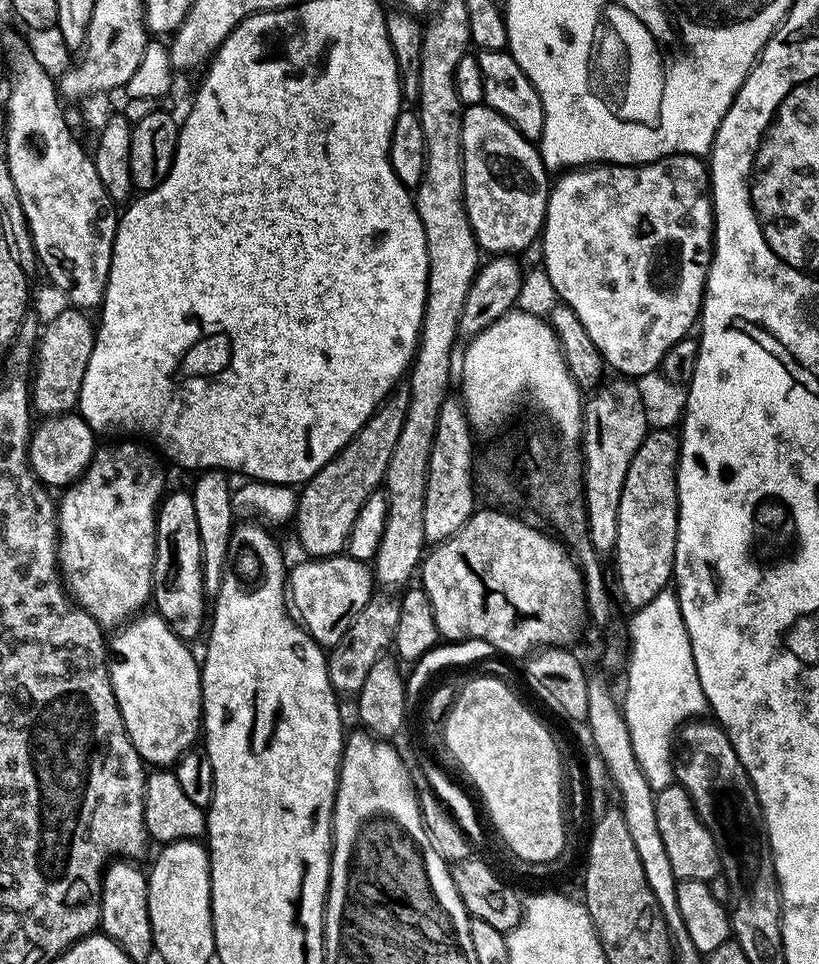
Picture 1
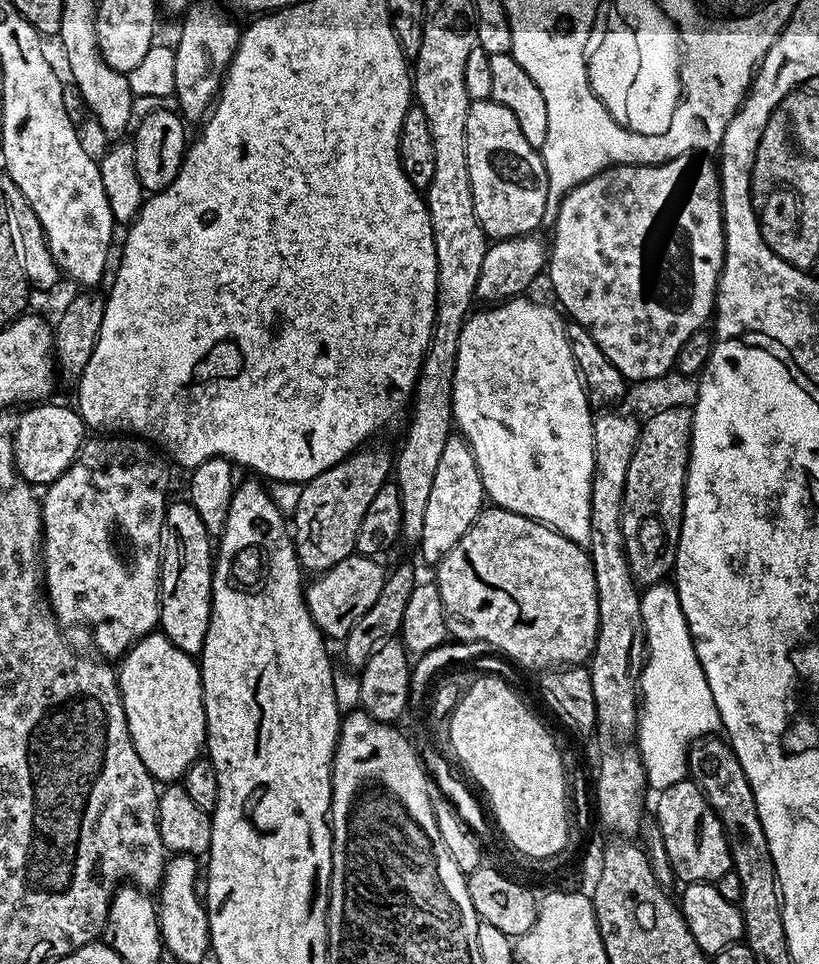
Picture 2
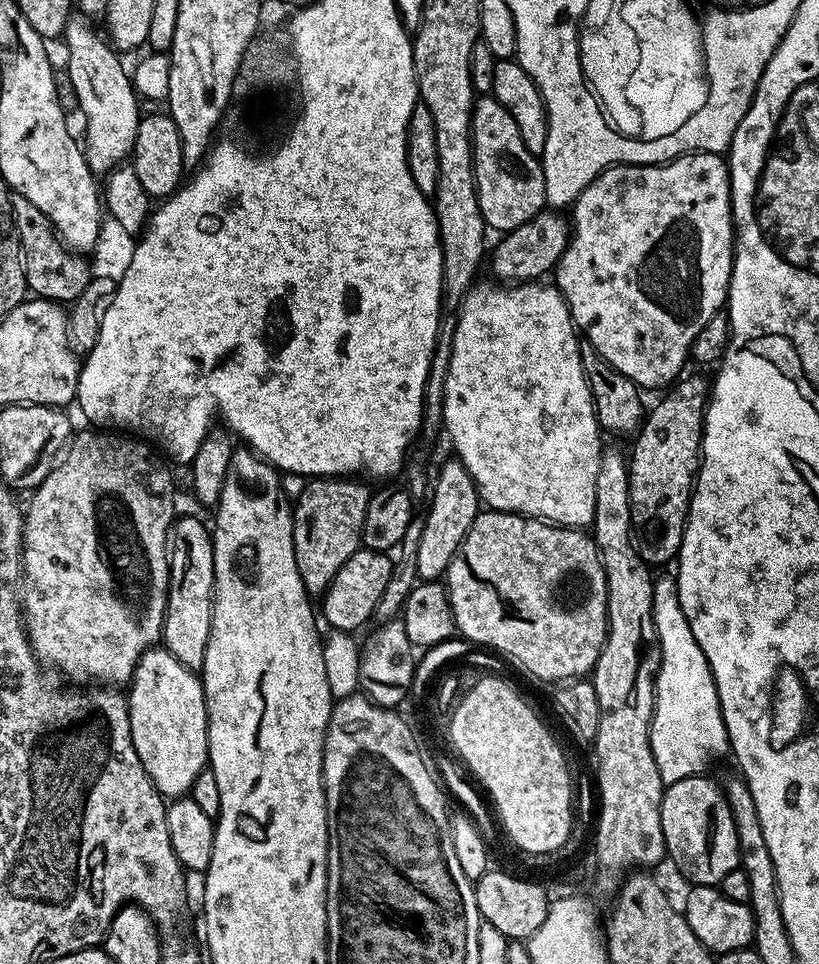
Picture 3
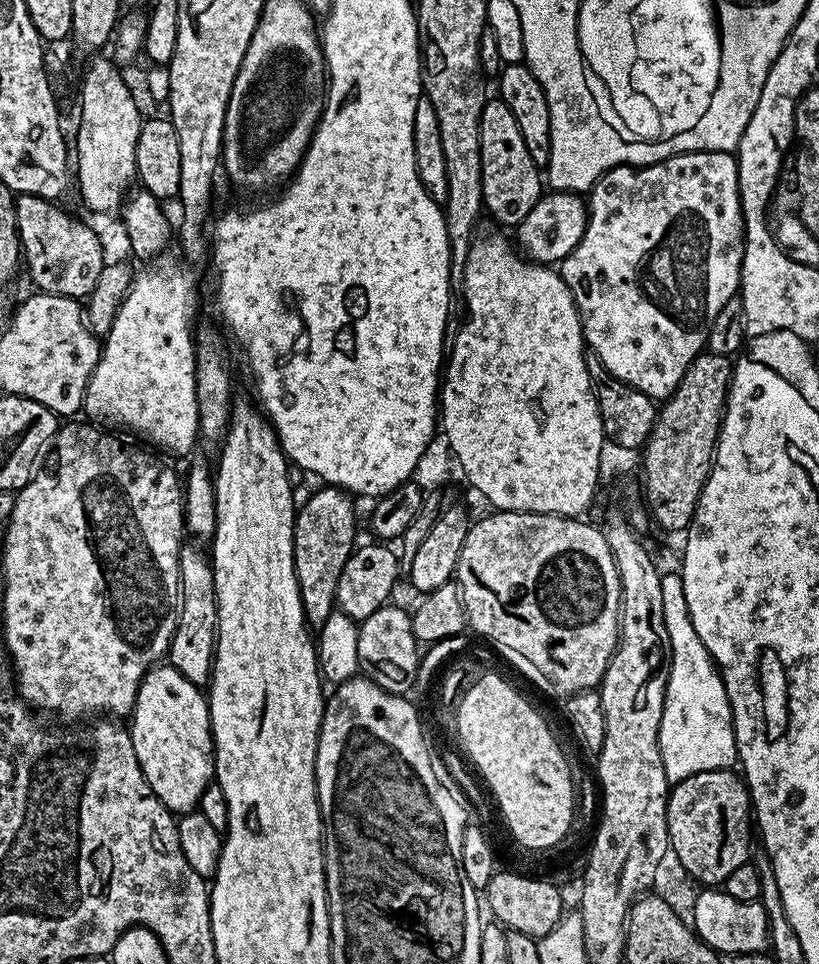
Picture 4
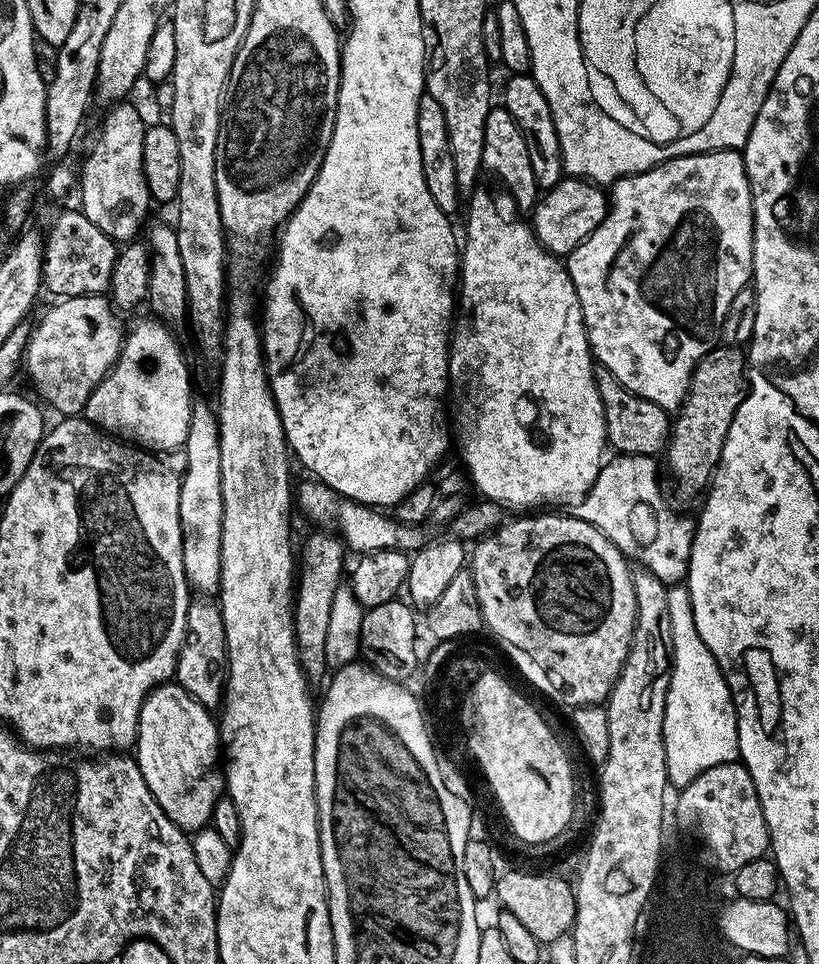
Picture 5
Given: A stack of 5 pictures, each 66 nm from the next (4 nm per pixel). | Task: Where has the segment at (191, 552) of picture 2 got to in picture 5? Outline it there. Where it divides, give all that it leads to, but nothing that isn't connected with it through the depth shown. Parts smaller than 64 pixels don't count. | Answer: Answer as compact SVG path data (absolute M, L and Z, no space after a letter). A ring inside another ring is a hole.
M210 598L189 599L184 641L176 659L175 683L182 685L186 694L193 696L203 708L219 709L226 687L227 663L228 651L226 650L224 623L222 622L219 603Z

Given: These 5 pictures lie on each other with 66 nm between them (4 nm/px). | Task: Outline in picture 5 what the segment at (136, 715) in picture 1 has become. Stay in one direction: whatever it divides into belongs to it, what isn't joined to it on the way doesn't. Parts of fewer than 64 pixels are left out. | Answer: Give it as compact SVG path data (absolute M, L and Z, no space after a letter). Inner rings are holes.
M175 682L159 684L146 697L136 731L134 759L158 806L162 806L165 814L180 828L199 830L211 821L214 806L222 796L222 768L216 765L219 756L221 759L222 741L213 713L203 708L193 696L188 696L182 685Z

